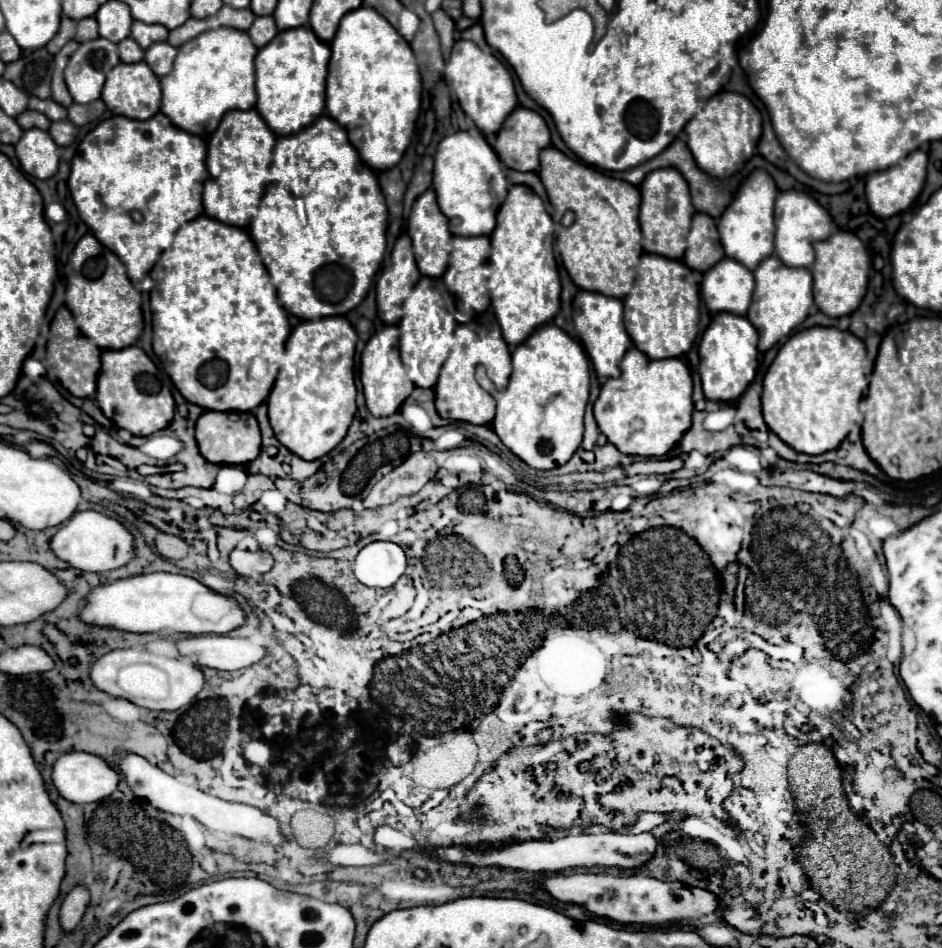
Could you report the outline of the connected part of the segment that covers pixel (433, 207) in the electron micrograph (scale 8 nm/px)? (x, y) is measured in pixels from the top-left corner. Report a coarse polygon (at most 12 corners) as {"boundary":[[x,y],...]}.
{"boundary":[[432,188],[408,220],[422,276],[442,278],[450,264],[446,216]]}

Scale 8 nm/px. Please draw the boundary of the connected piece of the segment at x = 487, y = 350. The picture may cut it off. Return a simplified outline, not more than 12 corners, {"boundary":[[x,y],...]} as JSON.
{"boundary":[[488,310],[456,327],[440,370],[442,418],[488,426],[496,400],[474,378],[482,364],[496,390],[512,352]]}

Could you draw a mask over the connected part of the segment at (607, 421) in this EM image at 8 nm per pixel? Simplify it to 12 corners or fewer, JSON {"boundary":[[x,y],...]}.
{"boundary":[[630,348],[594,402],[626,456],[660,458],[692,422],[680,358]]}

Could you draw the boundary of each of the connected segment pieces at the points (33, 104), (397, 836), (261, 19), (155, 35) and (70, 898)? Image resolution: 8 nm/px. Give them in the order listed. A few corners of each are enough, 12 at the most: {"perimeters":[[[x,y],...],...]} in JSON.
{"perimeters":[[[30,98],[30,110],[42,112],[50,122],[66,120],[66,108],[52,98]],[[380,826],[374,840],[382,848],[420,850],[406,834]],[[258,16],[248,30],[256,48],[276,34],[272,16]],[[132,24],[132,38],[142,50],[164,42],[168,30],[160,24]],[[74,886],[60,908],[60,928],[72,932],[84,916],[90,892]]]}

